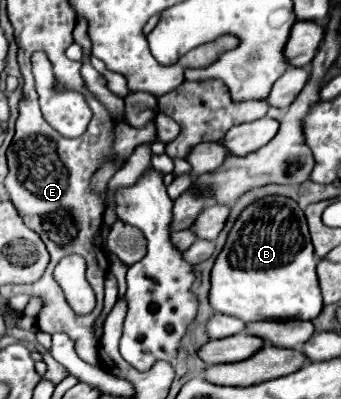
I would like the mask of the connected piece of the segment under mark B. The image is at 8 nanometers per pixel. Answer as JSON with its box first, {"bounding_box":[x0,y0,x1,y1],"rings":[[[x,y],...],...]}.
{"bounding_box":[210,195,322,323],"rings":[[[268,195],[248,205],[234,221],[224,249],[218,253],[210,271],[210,307],[218,313],[226,313],[242,319],[244,323],[266,319],[314,319],[322,311],[322,295],[316,279],[316,257],[310,243],[304,211],[298,203],[284,195]]]}

